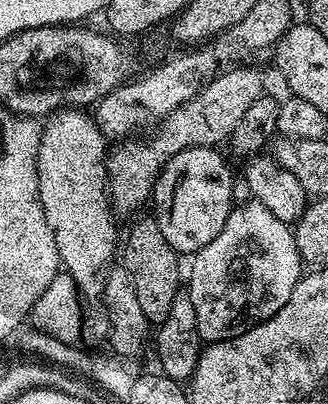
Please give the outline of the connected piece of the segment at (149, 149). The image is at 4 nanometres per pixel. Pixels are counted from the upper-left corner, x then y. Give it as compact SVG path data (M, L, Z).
M245 65L242 69L233 69L222 77L206 80L193 96L182 105L176 105L169 114L160 118L153 137L146 141L122 140L108 150L105 158L105 176L107 192L114 214L136 214L150 204L157 177L164 167L179 151L194 149L200 145L217 147L228 142L235 130L235 123L243 119L244 113L251 108L251 103L258 101L265 89L265 77L257 69Z

